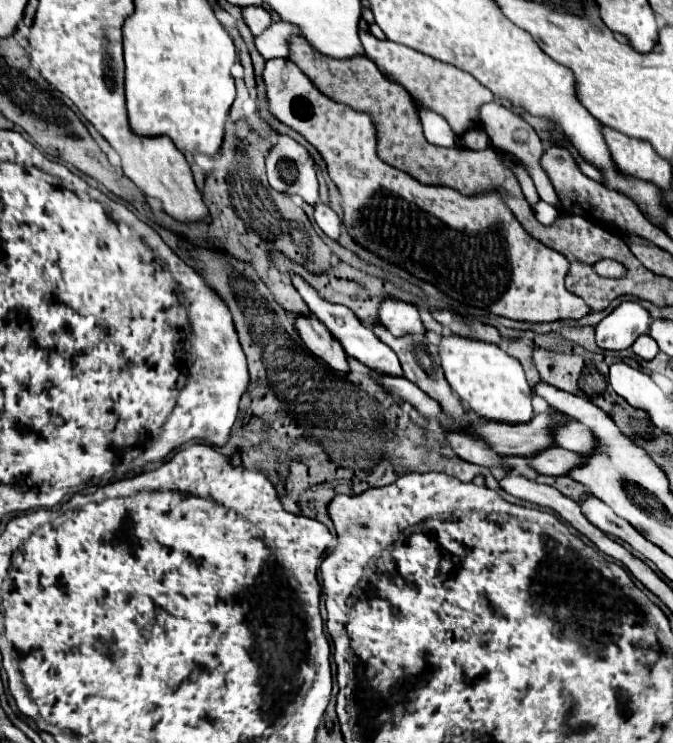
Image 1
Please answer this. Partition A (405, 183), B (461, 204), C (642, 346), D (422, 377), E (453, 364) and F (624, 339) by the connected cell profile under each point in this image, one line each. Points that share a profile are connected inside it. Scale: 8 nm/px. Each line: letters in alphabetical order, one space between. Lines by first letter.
A B
C
D
E
F

